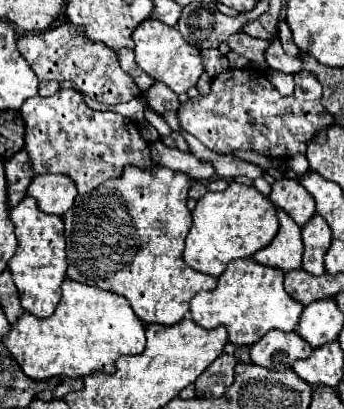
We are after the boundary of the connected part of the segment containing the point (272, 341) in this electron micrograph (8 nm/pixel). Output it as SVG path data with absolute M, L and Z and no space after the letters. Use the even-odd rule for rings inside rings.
M271 330L263 340L251 346L251 362L269 370L291 368L295 360L303 360L311 354L311 346L297 336L297 332Z

